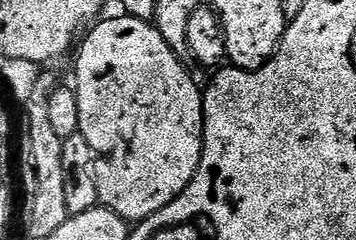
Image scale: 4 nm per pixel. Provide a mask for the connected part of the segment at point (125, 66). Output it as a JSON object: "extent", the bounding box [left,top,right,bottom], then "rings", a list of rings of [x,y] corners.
{"extent":[74,16,204,224],"rings":[[[131,16],[119,17],[105,17],[103,20],[97,21],[83,35],[82,41],[79,43],[80,55],[76,58],[76,82],[74,81],[76,99],[78,100],[78,120],[80,121],[78,132],[82,136],[86,136],[86,141],[89,142],[90,148],[94,148],[97,156],[96,175],[98,176],[100,205],[107,210],[114,211],[118,216],[122,216],[129,224],[139,224],[144,219],[154,216],[154,212],[166,208],[188,187],[190,180],[194,180],[194,172],[198,172],[198,164],[204,151],[204,96],[201,87],[196,87],[191,72],[180,63],[183,62],[181,55],[175,54],[170,48],[170,44],[166,44],[166,40],[162,40],[162,32],[158,32],[151,21]]]}

